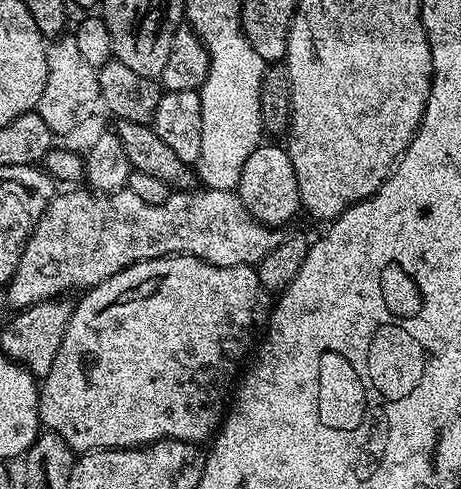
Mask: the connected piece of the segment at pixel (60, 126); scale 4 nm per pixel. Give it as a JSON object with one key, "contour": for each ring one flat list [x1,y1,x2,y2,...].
{"contour":[[74,34,56,36,47,45,47,77,37,111,56,137,79,128,100,107,99,73,79,53]]}

